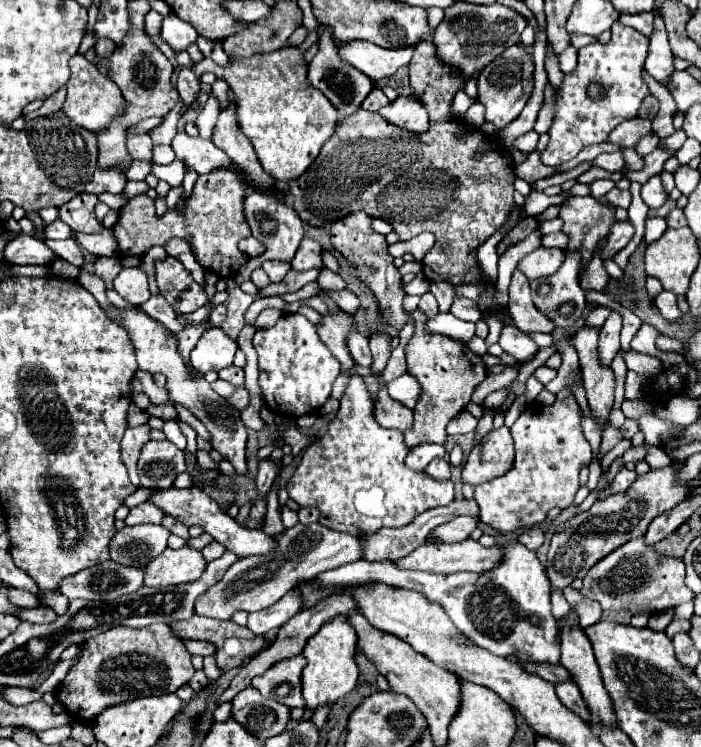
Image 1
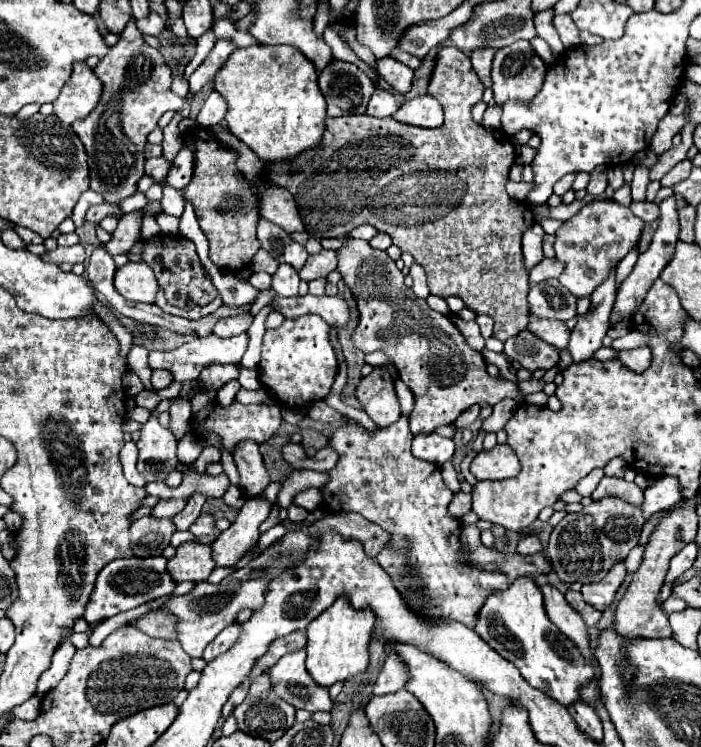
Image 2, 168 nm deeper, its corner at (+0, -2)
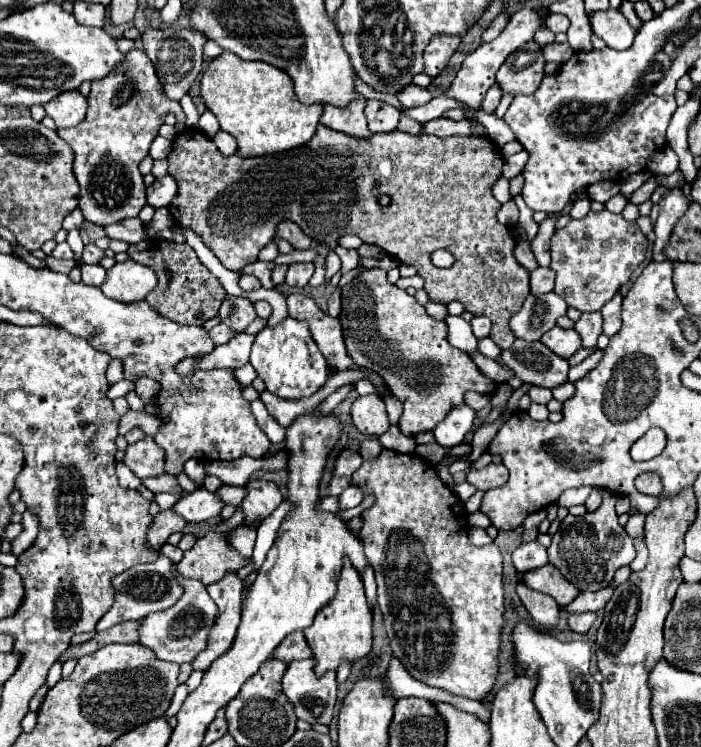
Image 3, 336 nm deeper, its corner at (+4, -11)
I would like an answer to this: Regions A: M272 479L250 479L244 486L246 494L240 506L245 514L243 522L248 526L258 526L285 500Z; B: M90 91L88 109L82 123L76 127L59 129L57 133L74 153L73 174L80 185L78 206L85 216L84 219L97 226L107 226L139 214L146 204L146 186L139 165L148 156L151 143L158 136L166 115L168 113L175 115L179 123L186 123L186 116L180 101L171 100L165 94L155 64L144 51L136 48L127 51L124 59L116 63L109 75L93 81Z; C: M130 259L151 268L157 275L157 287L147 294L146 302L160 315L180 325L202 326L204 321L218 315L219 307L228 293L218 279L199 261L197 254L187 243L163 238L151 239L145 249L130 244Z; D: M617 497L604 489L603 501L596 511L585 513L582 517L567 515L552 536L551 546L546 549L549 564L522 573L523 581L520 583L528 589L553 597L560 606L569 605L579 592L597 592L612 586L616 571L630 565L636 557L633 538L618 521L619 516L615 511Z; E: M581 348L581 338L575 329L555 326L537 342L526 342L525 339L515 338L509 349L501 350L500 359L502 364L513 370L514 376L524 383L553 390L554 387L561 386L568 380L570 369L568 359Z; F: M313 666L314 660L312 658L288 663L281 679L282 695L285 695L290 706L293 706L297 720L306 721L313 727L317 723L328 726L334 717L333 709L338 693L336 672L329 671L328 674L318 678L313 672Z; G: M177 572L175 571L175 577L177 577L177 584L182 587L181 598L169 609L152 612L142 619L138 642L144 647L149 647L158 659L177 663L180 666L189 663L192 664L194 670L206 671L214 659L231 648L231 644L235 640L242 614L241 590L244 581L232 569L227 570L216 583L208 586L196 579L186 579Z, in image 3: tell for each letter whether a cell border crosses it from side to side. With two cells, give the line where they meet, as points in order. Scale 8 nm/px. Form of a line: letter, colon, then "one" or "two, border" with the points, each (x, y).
A: one
B: one
C: one
D: two, border (549, 564), (552, 564), (579, 591)
E: two, border (539, 342), (542, 342), (555, 354), (567, 359)
F: one
G: two, border (206, 586), (210, 598), (217, 607), (217, 614), (208, 635), (207, 645), (192, 663)

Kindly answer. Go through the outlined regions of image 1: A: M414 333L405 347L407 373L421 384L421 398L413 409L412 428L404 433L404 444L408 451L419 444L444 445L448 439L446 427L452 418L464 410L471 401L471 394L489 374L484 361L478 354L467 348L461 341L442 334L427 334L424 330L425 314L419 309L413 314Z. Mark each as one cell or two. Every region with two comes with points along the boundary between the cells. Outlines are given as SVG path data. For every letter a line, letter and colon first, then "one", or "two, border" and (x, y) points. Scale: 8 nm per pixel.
A: one

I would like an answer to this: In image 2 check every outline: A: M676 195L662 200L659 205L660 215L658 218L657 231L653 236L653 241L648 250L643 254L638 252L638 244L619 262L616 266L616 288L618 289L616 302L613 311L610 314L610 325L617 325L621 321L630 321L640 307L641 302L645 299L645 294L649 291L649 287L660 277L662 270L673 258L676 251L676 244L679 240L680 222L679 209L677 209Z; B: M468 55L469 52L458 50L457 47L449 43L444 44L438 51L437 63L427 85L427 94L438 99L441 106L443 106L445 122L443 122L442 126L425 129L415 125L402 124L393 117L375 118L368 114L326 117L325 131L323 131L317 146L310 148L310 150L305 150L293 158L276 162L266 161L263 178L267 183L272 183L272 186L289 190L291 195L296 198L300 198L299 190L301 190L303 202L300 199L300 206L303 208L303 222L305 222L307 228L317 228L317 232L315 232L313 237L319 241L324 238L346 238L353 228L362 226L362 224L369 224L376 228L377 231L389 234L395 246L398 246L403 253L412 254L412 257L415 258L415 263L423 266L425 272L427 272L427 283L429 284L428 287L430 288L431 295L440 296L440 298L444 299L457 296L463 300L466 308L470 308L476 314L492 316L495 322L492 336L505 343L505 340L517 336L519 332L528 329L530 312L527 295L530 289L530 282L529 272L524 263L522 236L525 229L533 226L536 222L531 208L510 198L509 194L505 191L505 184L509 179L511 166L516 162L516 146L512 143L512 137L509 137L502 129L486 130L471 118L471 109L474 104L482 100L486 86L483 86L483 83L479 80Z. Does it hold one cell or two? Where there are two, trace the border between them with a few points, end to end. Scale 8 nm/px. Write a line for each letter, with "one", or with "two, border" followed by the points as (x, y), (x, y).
A: two, border (640, 254), (629, 272), (618, 289)
B: one

